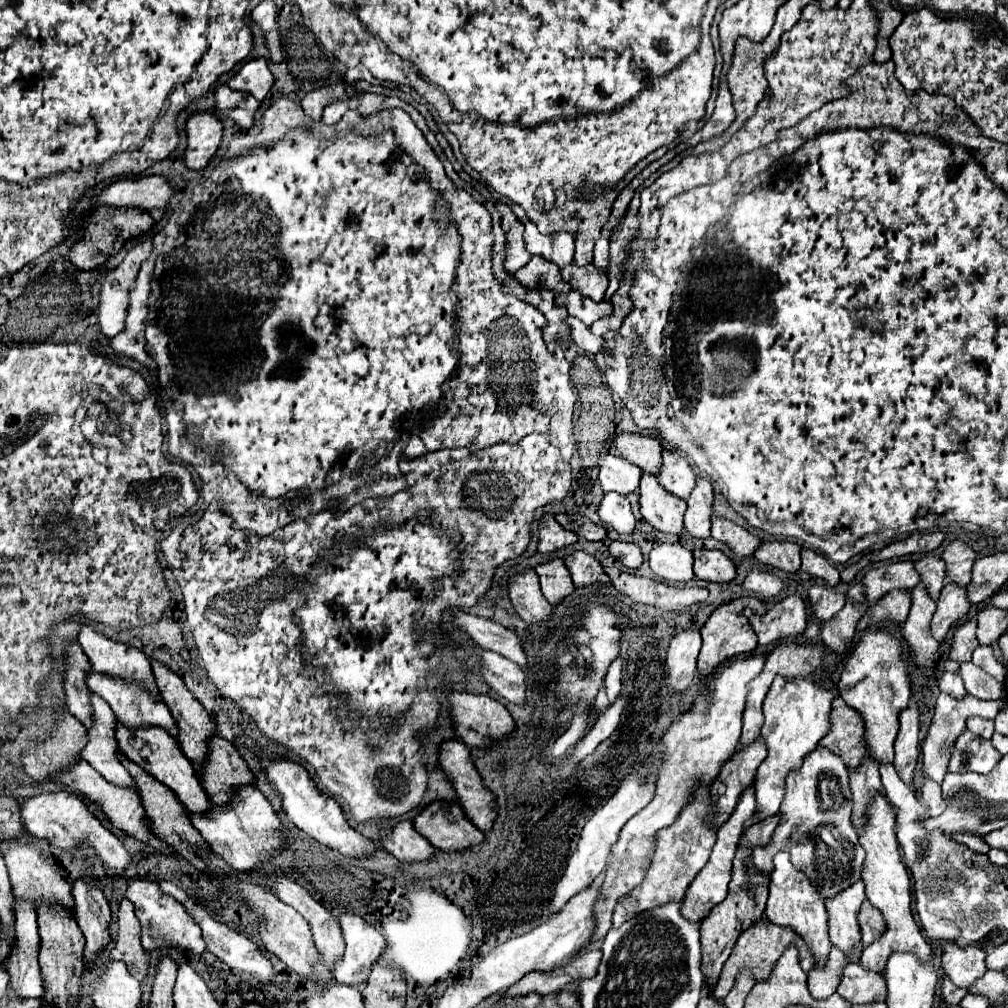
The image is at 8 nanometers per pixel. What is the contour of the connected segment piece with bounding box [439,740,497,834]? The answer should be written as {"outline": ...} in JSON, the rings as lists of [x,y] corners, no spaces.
{"outline":[[[457,740],[443,742],[441,744],[441,754],[439,754],[439,764],[441,764],[443,772],[447,774],[447,778],[451,778],[455,782],[459,804],[465,810],[465,814],[473,820],[473,824],[479,830],[489,834],[493,830],[495,820],[497,820],[497,796],[489,788],[485,788],[475,764],[473,764],[473,760],[469,756],[469,748],[463,742],[457,742]]]}

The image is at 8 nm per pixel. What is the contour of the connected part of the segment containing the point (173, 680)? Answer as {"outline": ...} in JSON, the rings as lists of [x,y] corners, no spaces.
{"outline":[[[151,662],[153,672],[155,672],[155,680],[157,680],[157,688],[163,694],[163,702],[167,704],[167,708],[171,710],[173,718],[179,724],[179,746],[181,752],[191,760],[191,762],[203,762],[203,758],[207,758],[207,738],[211,738],[211,734],[217,734],[215,728],[215,718],[203,708],[203,704],[199,700],[193,698],[193,694],[185,688],[183,680],[173,674],[171,670],[167,670],[167,666],[163,666],[161,662]]]}

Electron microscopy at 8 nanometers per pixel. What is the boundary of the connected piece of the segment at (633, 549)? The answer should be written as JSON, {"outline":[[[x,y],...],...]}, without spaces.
{"outline":[[[611,542],[609,552],[613,558],[617,558],[617,562],[621,562],[625,568],[629,570],[637,570],[643,562],[641,550],[637,544],[625,544],[625,542]]]}

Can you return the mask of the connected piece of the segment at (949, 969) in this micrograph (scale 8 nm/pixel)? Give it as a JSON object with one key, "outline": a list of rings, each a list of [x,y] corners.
{"outline":[[[945,942],[941,964],[955,986],[969,988],[985,974],[985,952],[979,946],[959,948],[955,942]]]}

